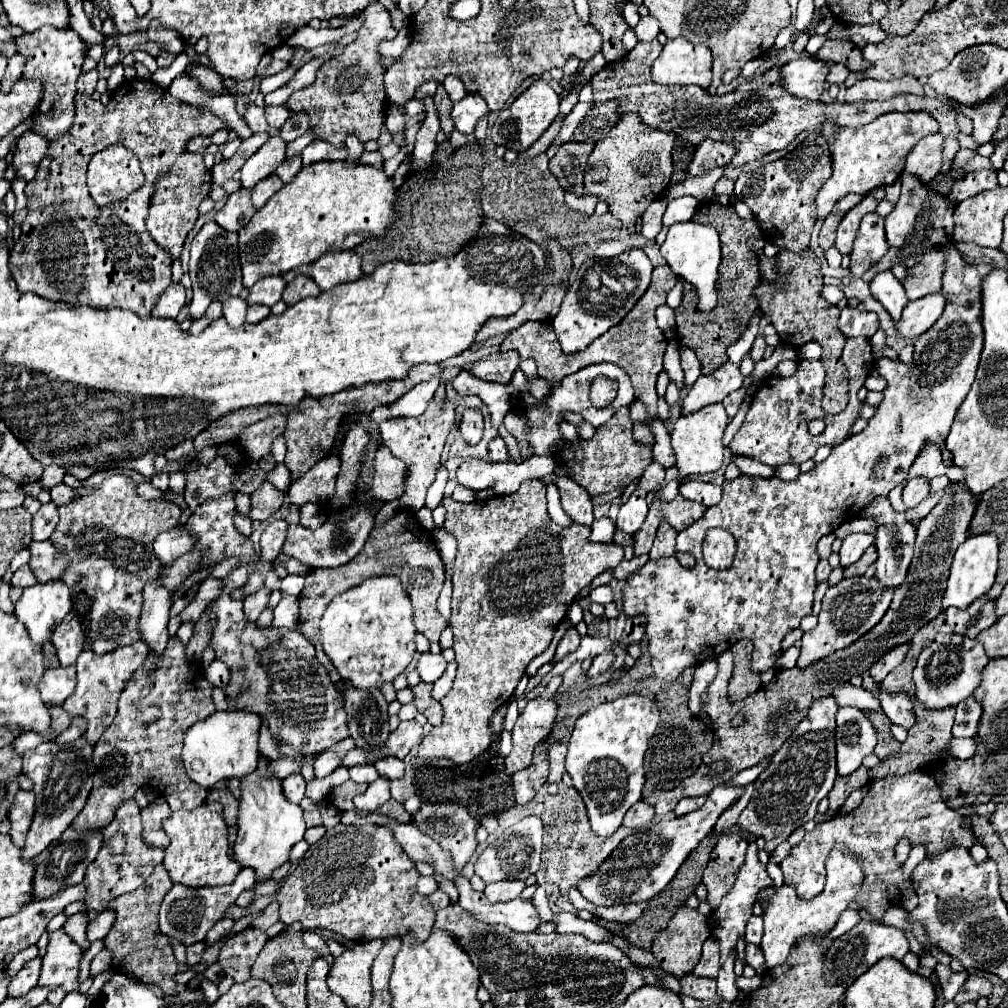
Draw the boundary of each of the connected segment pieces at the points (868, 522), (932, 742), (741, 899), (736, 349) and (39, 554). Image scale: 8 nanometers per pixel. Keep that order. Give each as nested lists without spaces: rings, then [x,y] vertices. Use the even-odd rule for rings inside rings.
[[[853,518],[853,520],[847,520],[843,522],[843,526],[839,526],[835,530],[835,542],[833,542],[833,552],[837,552],[841,548],[841,540],[851,534],[851,532],[871,532],[871,534],[877,534],[877,520],[875,518]]]
[[[915,702],[915,724],[907,734],[907,740],[901,744],[899,754],[889,756],[887,760],[883,760],[879,766],[869,770],[869,778],[883,778],[883,776],[891,776],[891,774],[909,774],[915,772],[919,768],[929,766],[931,762],[937,762],[939,758],[947,758],[949,756],[949,748],[951,748],[951,726],[953,726],[953,718],[955,718],[955,708],[943,708],[943,710],[927,710],[921,704]]]
[[[749,842],[747,848],[747,856],[745,856],[745,864],[741,866],[737,880],[733,884],[733,888],[725,894],[725,898],[721,900],[721,906],[709,914],[709,926],[711,926],[711,934],[719,940],[721,944],[721,968],[719,968],[719,976],[717,976],[717,990],[719,990],[719,998],[723,1002],[733,1002],[737,998],[737,986],[735,986],[735,974],[733,974],[733,962],[735,962],[735,944],[737,938],[745,932],[745,922],[751,916],[751,908],[757,900],[757,892],[765,886],[773,884],[773,880],[769,878],[765,866],[759,862],[757,858],[757,846],[755,842]]]
[[[757,312],[755,314],[755,318],[751,320],[751,330],[747,330],[745,334],[743,334],[743,338],[739,338],[733,346],[729,346],[727,350],[727,354],[729,354],[729,360],[735,364],[735,366],[739,366],[741,364],[741,360],[743,360],[743,356],[751,350],[751,346],[753,346],[753,340],[755,340],[755,336],[757,336],[757,326],[759,326],[759,318],[761,318],[761,314]]]
[[[33,540],[29,546],[29,552],[31,552],[29,566],[39,582],[49,582],[49,580],[61,578],[61,572],[65,570],[63,566],[67,566],[67,556],[61,554],[55,546],[51,546],[49,540],[45,540],[45,542]]]

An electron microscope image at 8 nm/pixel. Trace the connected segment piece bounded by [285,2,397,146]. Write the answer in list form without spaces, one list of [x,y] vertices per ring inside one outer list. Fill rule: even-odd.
[[[379,2],[367,6],[359,18],[363,20],[361,28],[357,30],[357,38],[345,46],[345,50],[329,62],[325,62],[319,72],[317,80],[297,90],[289,96],[287,108],[291,112],[305,110],[311,116],[311,128],[315,128],[317,138],[333,144],[343,146],[347,134],[355,134],[361,142],[377,140],[379,130],[385,122],[385,88],[383,88],[383,72],[385,68],[379,66],[379,54],[377,46],[383,40],[391,40],[397,36],[397,30],[391,24],[391,16]]]

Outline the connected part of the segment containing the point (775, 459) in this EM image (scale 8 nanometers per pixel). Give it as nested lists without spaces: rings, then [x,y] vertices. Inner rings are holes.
[[[847,338],[847,344],[843,348],[841,356],[847,372],[849,372],[849,404],[839,414],[825,414],[821,410],[821,388],[825,370],[819,360],[799,360],[797,370],[789,378],[777,378],[769,376],[761,382],[757,394],[753,396],[751,408],[745,416],[745,422],[741,430],[735,434],[735,438],[729,444],[729,450],[737,456],[747,456],[753,460],[759,460],[767,466],[781,466],[781,464],[799,464],[809,458],[813,458],[815,450],[823,444],[837,446],[841,444],[857,420],[857,412],[861,408],[861,402],[857,400],[857,390],[863,386],[869,372],[875,368],[875,358],[871,352],[871,344],[867,338]],[[821,418],[825,422],[825,430],[819,436],[809,434],[809,422]]]

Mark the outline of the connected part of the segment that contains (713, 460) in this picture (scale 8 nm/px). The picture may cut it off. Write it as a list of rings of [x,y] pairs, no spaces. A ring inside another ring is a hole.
[[[711,404],[705,406],[703,410],[685,416],[683,420],[675,422],[675,428],[671,432],[671,446],[675,452],[675,460],[677,460],[677,470],[679,476],[685,478],[689,474],[707,474],[707,472],[715,472],[721,462],[723,462],[723,430],[727,426],[729,418],[725,414],[723,404]]]

